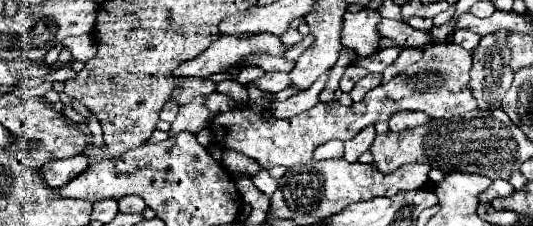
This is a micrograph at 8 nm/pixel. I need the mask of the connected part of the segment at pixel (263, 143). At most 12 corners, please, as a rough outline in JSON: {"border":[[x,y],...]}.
{"border":[[436,43],[412,69],[344,107],[292,119],[216,115],[220,147],[264,169],[312,161],[398,111],[448,119],[476,109],[470,51]]}

